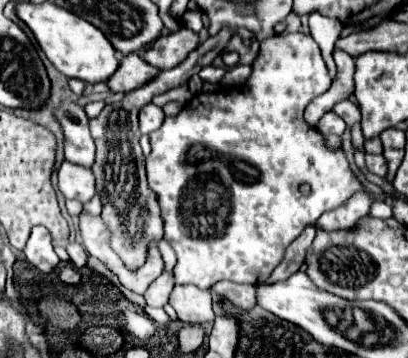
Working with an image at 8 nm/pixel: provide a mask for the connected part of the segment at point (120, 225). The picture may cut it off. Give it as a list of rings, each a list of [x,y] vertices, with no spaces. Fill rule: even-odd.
[[[222,28],[216,36],[208,38],[198,46],[196,52],[190,52],[188,58],[178,64],[176,68],[158,72],[156,78],[152,78],[148,84],[144,84],[138,90],[132,90],[126,94],[122,102],[106,104],[104,110],[90,120],[90,132],[96,144],[96,162],[92,164],[92,172],[96,176],[96,190],[102,194],[102,218],[112,230],[112,246],[116,254],[130,266],[132,270],[142,266],[146,260],[146,246],[154,238],[162,238],[162,218],[160,218],[160,206],[154,196],[154,192],[146,184],[146,170],[144,170],[144,154],[138,144],[140,130],[138,130],[138,110],[152,100],[152,96],[162,94],[170,88],[176,88],[184,82],[188,82],[190,76],[198,74],[200,68],[214,62],[218,54],[222,54],[232,40],[234,30]]]

